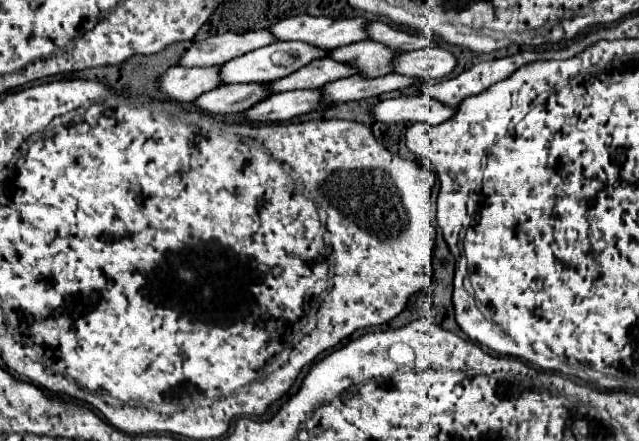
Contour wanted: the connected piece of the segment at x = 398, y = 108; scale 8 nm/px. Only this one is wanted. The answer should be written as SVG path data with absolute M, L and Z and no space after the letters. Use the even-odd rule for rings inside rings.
M399 96L391 100L379 100L371 106L371 116L381 124L399 124L399 122L425 122L437 126L449 116L453 116L455 108L433 100L433 96Z

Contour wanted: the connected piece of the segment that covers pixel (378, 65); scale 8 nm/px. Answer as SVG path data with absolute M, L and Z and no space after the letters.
M361 40L329 50L327 56L335 62L353 66L363 78L373 78L389 74L389 60L391 56L395 56L395 52L389 52L389 48L381 48L381 44L373 44L373 40Z

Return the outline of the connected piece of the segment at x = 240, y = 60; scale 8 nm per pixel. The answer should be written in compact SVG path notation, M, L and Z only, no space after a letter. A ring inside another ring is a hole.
M273 42L269 46L251 50L243 56L237 56L229 62L225 62L223 66L219 66L219 80L221 84L249 84L249 82L269 82L281 76L287 76L291 72L295 72L297 68L305 66L307 62L315 60L315 58L323 58L325 52L321 52L319 48L309 48L309 44L301 44L301 42Z

